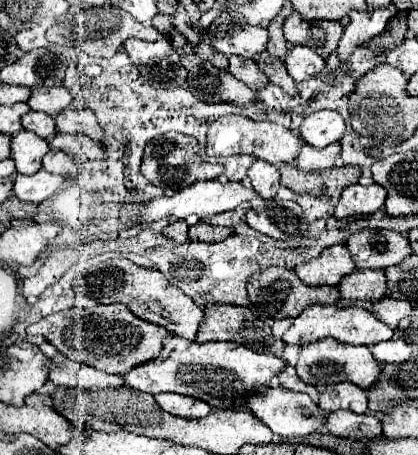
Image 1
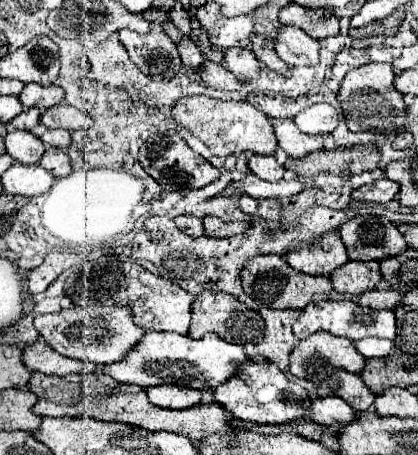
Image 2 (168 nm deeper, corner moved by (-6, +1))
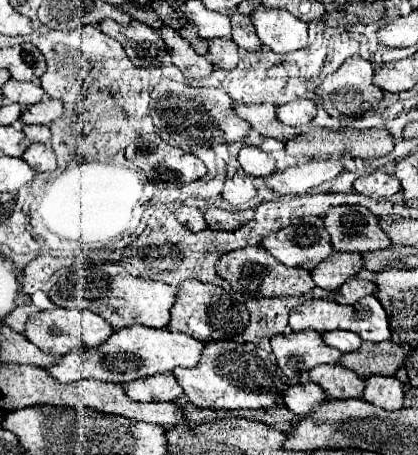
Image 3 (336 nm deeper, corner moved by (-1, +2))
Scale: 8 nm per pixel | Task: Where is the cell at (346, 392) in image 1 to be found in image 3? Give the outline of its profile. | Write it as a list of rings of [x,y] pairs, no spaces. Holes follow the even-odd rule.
[[[341,365],[313,367],[309,379],[317,383],[329,399],[359,399],[365,389],[365,381]]]

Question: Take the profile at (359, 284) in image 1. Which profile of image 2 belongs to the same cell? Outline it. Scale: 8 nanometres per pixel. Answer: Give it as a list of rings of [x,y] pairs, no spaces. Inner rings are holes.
[[[348,260],[330,274],[332,288],[340,294],[360,294],[372,290],[382,278],[376,260]]]

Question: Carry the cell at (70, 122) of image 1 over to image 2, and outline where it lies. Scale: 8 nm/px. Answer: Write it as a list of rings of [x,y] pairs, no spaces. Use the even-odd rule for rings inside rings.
[[[66,102],[44,110],[40,120],[46,128],[64,128],[68,132],[74,132],[78,128],[90,128],[90,124],[92,124],[92,118],[88,114],[80,112],[78,108],[66,104]]]

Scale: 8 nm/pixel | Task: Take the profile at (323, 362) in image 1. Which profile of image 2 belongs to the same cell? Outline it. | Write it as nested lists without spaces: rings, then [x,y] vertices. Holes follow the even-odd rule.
[[[314,332],[300,340],[290,352],[290,374],[312,382],[322,382],[330,372],[334,372],[334,368],[358,374],[364,364],[366,358],[354,352],[348,338],[338,338],[330,332]]]

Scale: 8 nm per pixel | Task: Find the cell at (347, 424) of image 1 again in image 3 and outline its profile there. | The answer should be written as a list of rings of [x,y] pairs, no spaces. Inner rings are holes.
[[[307,379],[285,389],[285,407],[301,417],[313,413],[313,409],[317,409],[325,399],[325,391]]]

